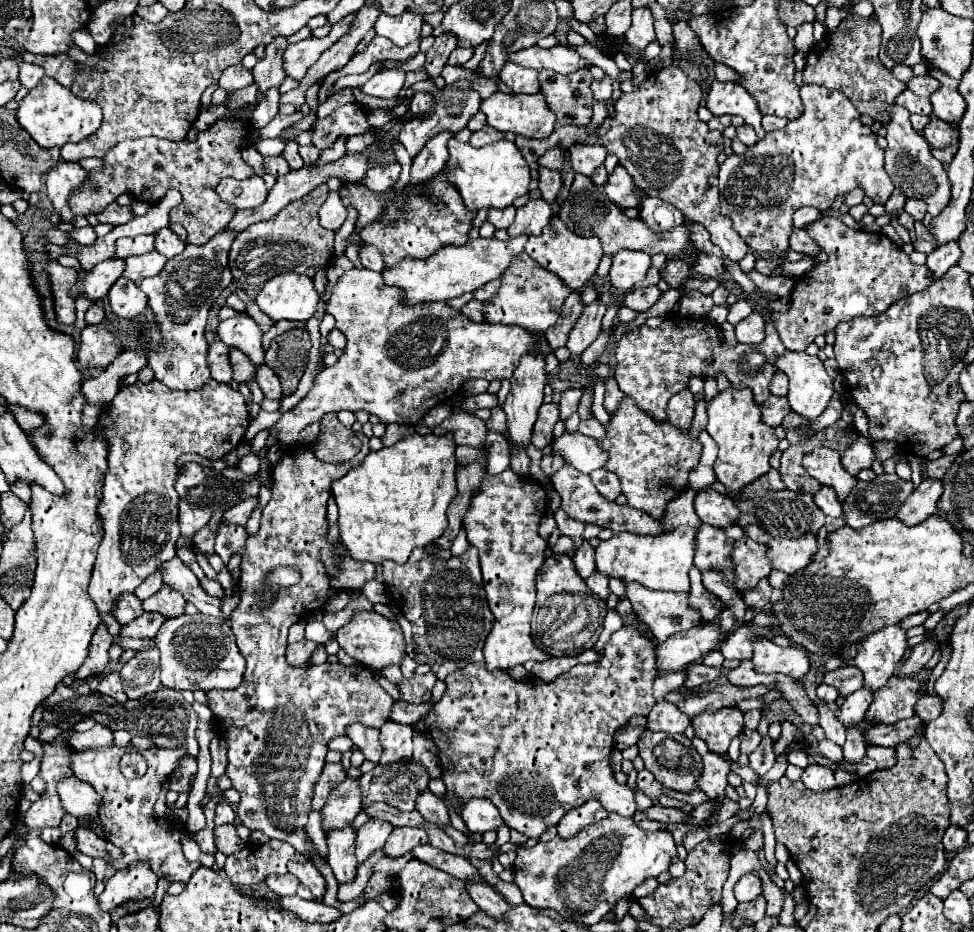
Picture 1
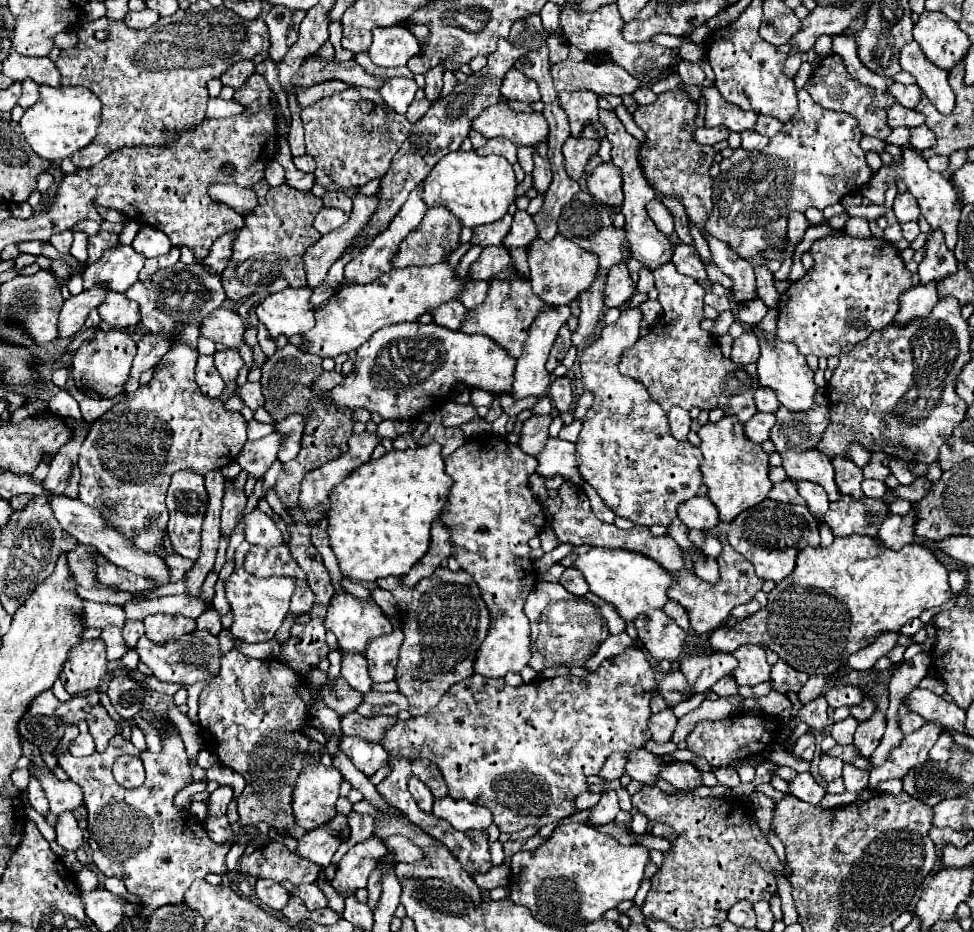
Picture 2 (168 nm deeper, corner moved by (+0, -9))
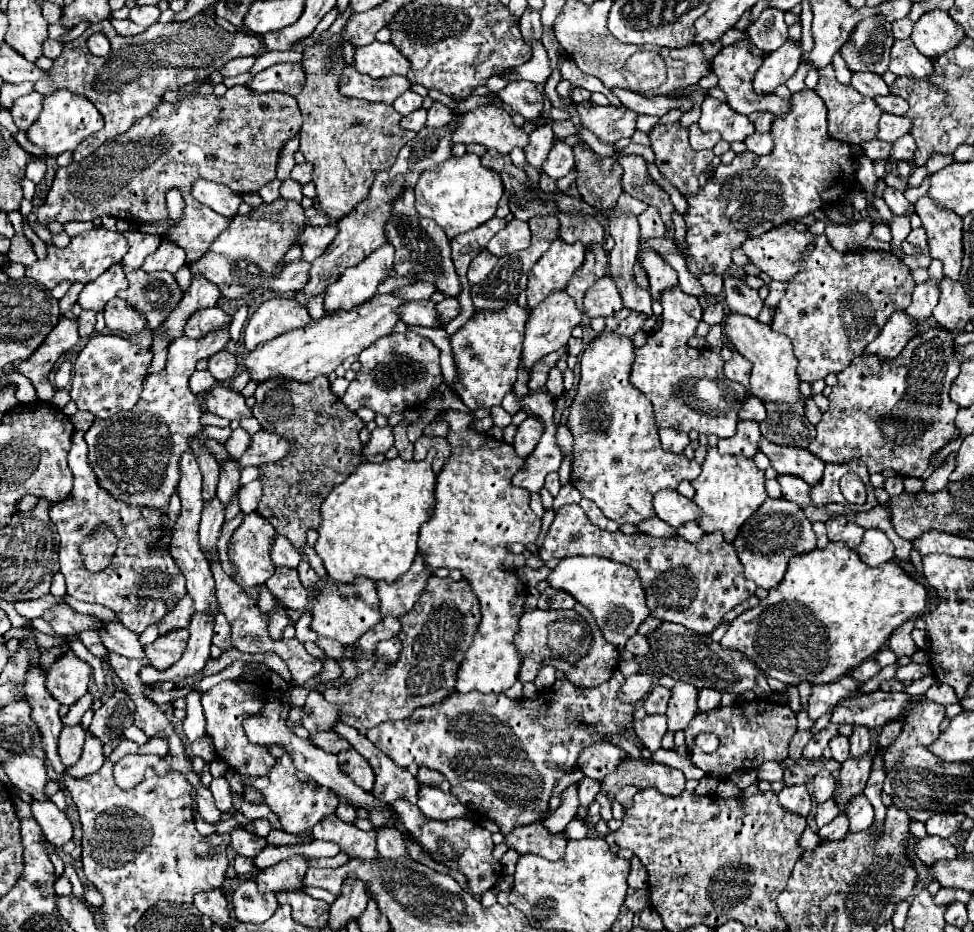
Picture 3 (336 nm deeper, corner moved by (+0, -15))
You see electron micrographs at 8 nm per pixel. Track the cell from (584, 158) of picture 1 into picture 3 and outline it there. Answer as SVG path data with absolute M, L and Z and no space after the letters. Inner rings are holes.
M556 141L548 153L548 159L542 165L542 171L552 179L560 179L568 175L574 167L574 151L564 141Z

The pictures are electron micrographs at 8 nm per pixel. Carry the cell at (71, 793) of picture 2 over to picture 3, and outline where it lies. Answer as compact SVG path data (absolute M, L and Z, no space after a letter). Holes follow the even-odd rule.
M14 753L10 759L2 761L2 767L14 787L26 791L34 799L46 799L44 797L44 785L46 785L44 759L36 759L26 753Z

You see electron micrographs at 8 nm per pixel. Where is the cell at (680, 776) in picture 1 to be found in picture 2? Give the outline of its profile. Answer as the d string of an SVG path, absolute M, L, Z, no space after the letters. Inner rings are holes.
M642 747L628 755L626 773L644 785L654 785L660 779L660 771L668 763L672 763L672 761L664 761L662 755L654 755Z

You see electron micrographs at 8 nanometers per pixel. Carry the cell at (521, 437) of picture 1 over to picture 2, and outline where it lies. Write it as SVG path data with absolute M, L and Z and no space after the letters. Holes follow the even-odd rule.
M568 305L548 309L548 311L540 313L540 317L536 317L536 321L534 321L534 325L530 329L528 341L524 345L524 351L522 351L522 355L518 357L518 363L516 363L514 385L512 385L512 399L514 401L526 399L526 397L540 397L540 395L544 395L548 391L548 385L550 385L550 373L546 371L548 353L550 353L550 347L552 347L552 343L556 339L558 329L562 327L564 321L568 321L568 317L570 317L570 307Z

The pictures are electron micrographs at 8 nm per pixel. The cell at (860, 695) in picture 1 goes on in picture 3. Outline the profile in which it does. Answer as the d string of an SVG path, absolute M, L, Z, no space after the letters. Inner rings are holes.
M836 735L830 741L830 749L832 749L832 759L836 759L838 763L844 763L848 759L848 739L844 735Z

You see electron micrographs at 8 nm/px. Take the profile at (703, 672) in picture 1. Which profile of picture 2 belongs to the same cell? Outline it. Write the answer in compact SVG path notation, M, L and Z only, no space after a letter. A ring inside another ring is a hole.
M680 671L668 673L660 683L658 683L658 691L664 695L664 699L670 705L676 705L680 701L684 701L690 695L690 685L686 681L686 677Z

